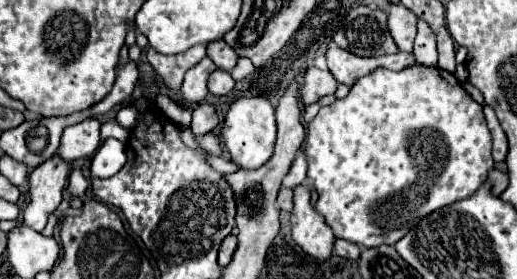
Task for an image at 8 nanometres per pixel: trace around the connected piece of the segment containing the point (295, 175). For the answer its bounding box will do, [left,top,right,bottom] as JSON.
[283,149,307,189]

